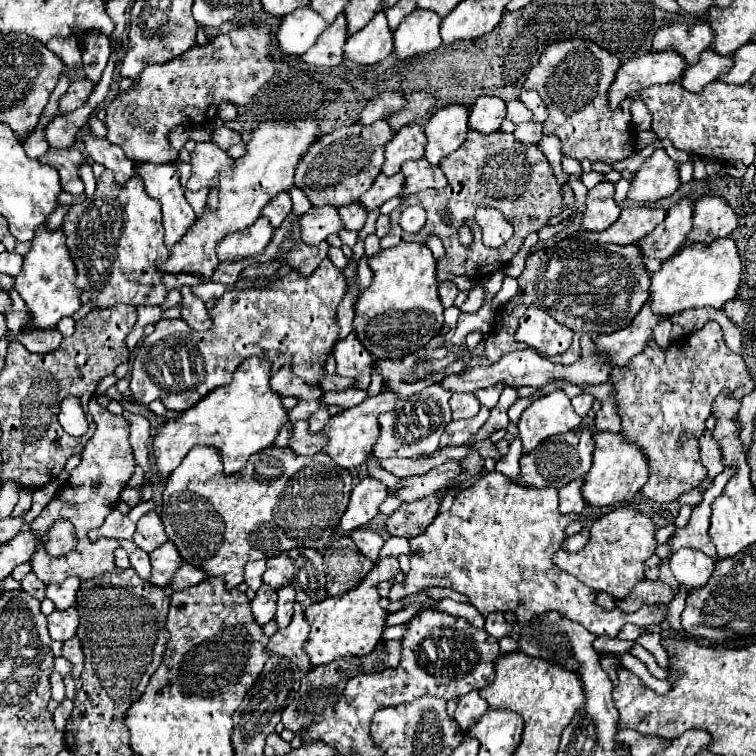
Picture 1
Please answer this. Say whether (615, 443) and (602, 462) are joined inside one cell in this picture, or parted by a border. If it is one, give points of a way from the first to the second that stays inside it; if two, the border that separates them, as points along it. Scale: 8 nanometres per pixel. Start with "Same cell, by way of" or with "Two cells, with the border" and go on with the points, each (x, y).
Same cell, by way of (613, 454)

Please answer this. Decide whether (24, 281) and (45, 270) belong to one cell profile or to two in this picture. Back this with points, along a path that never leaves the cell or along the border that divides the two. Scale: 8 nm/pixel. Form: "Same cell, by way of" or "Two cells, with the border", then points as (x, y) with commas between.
Same cell, by way of (37, 269)

